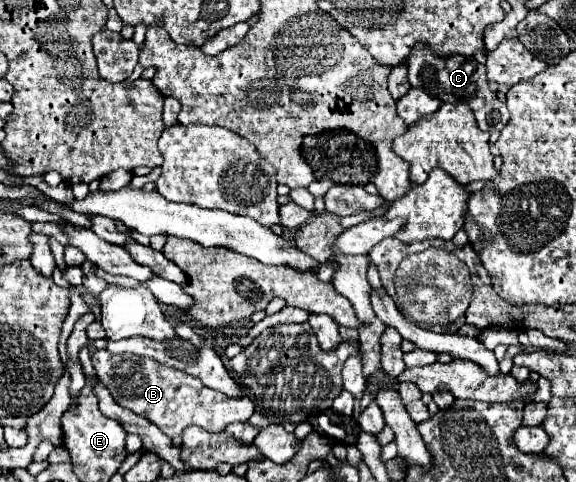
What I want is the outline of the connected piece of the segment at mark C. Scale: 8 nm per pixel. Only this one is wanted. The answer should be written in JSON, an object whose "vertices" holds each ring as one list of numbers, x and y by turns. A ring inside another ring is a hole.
{"vertices":[[417,43,417,47,411,51,407,59,409,69,409,83,411,87,423,89,443,103,467,103,477,119,477,125,481,131,501,131,509,121,507,105,497,99,497,95,489,89,489,81,485,75,485,67,477,63,473,57,465,55,449,55,447,59,441,59,439,55,433,55,425,43]]}

